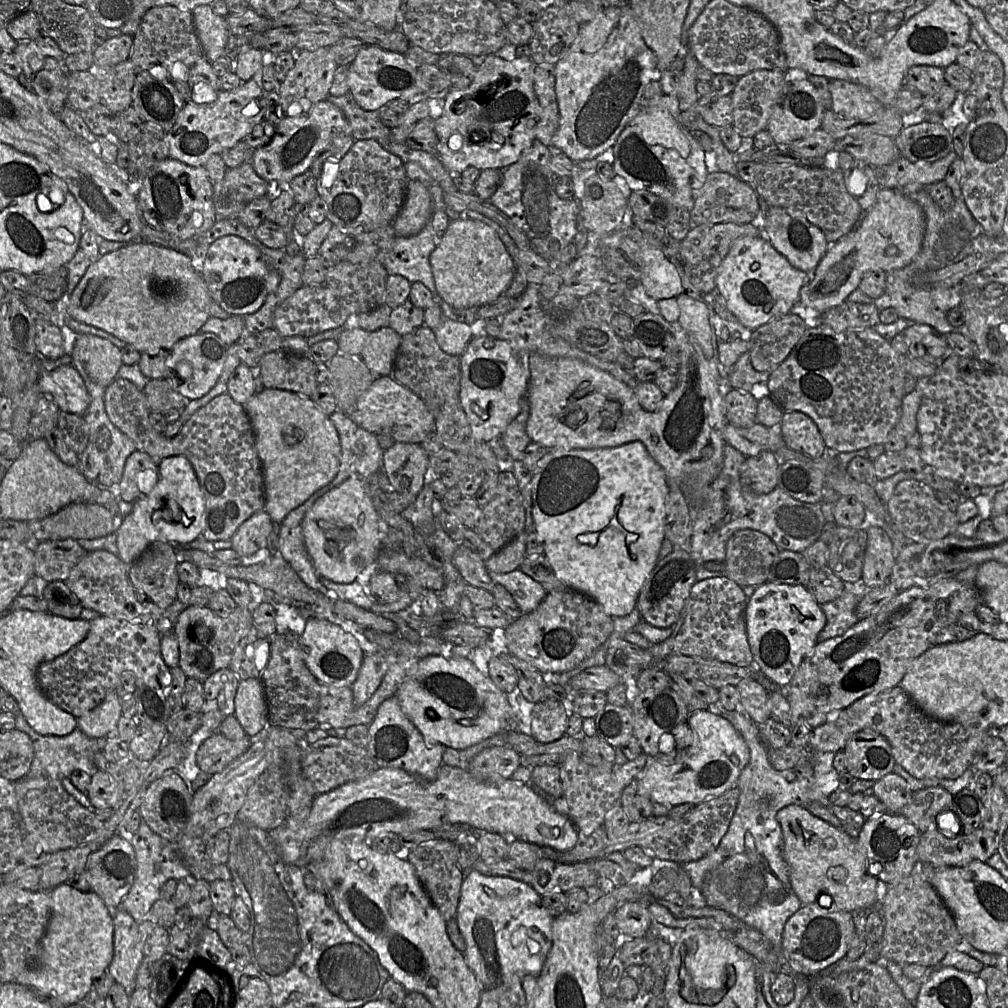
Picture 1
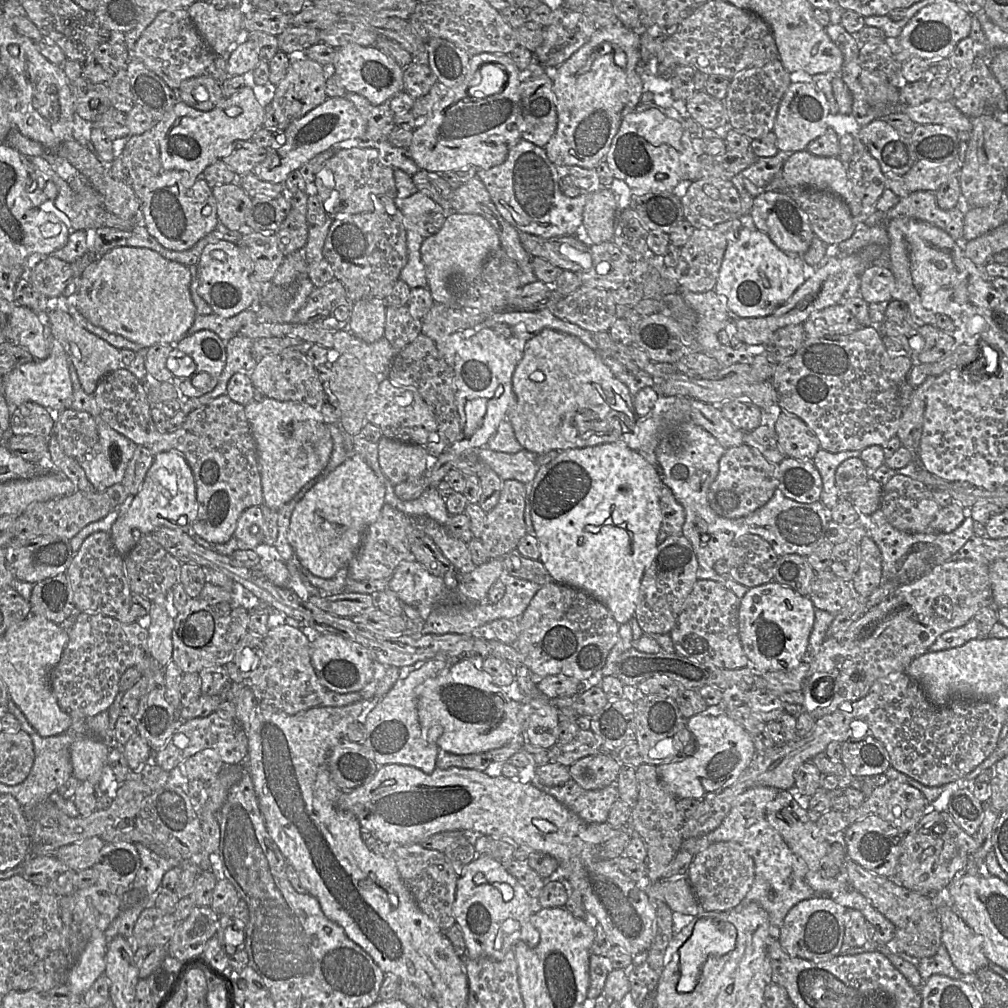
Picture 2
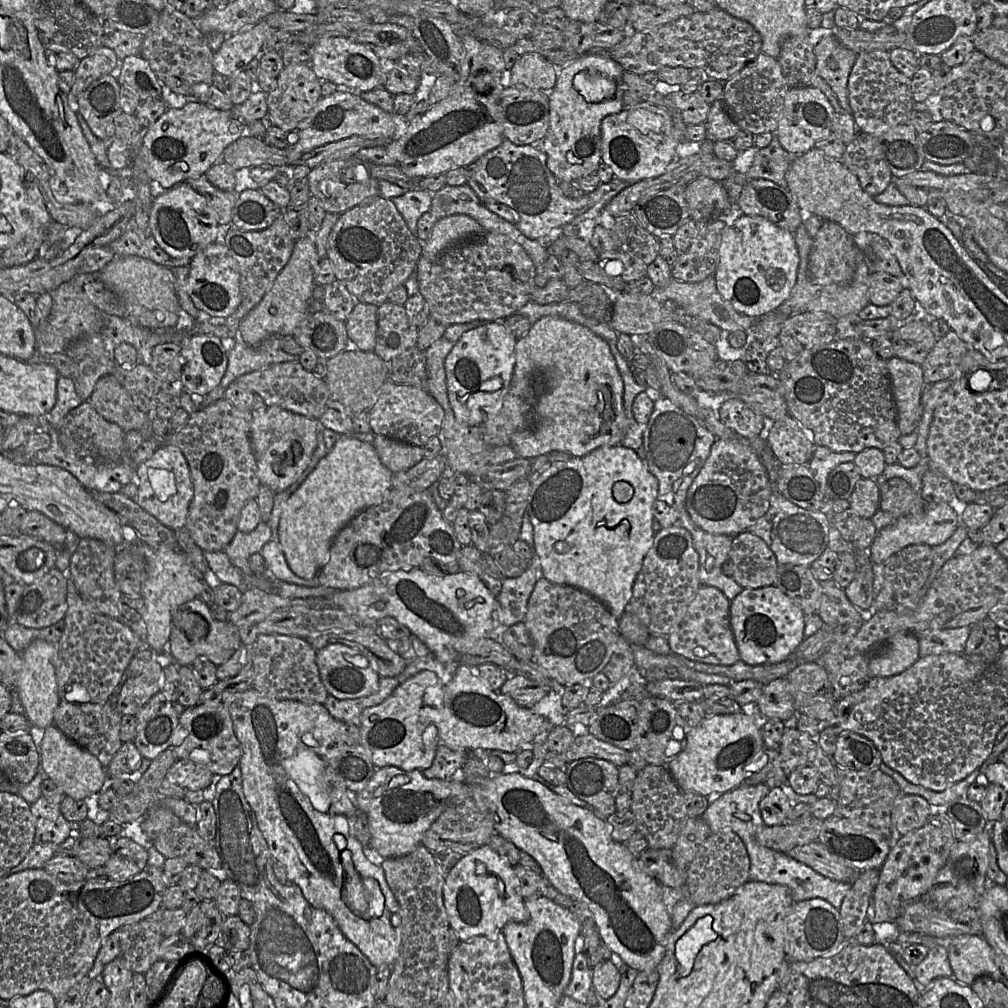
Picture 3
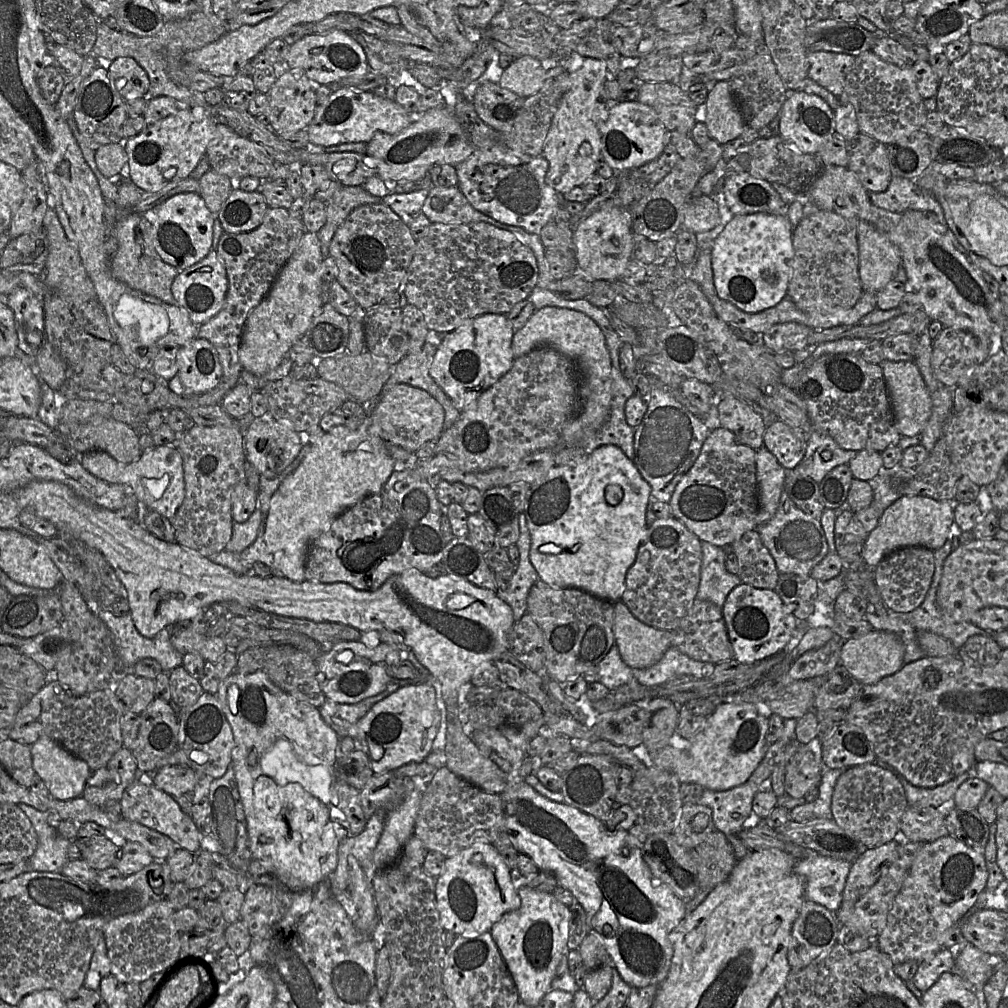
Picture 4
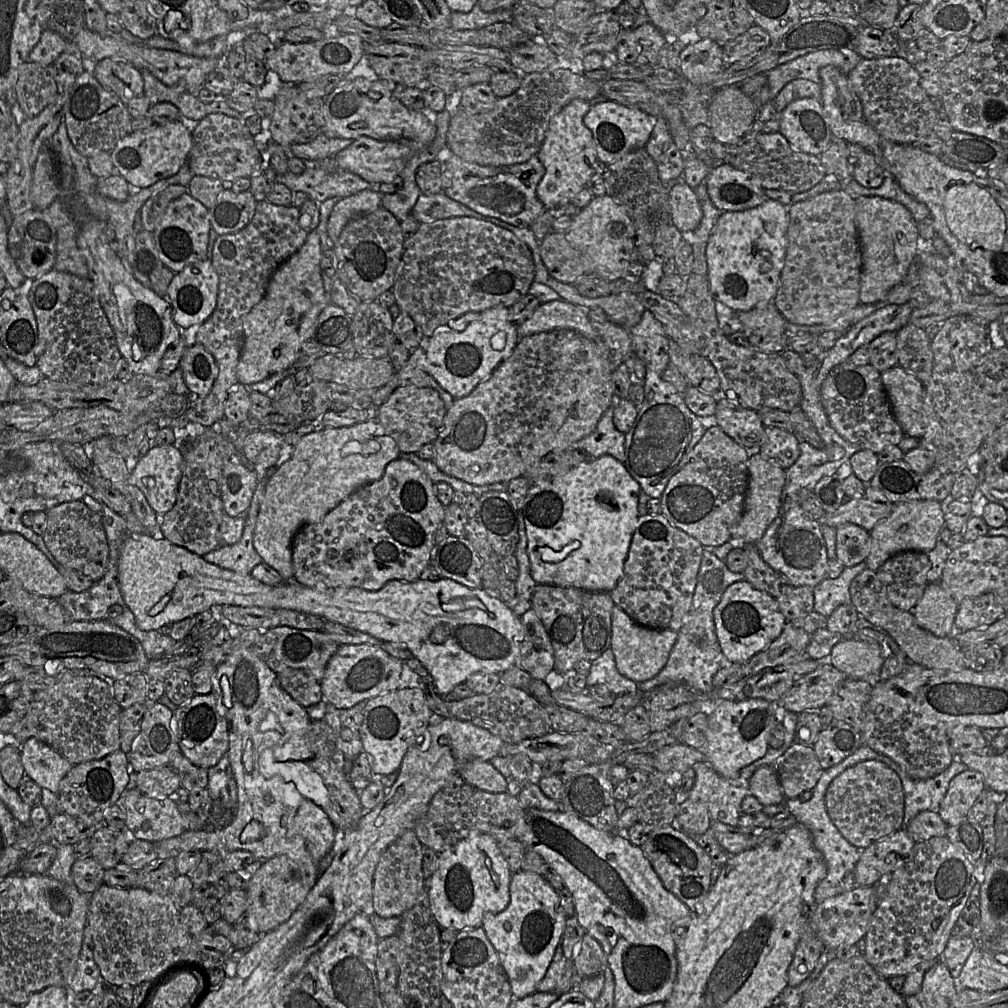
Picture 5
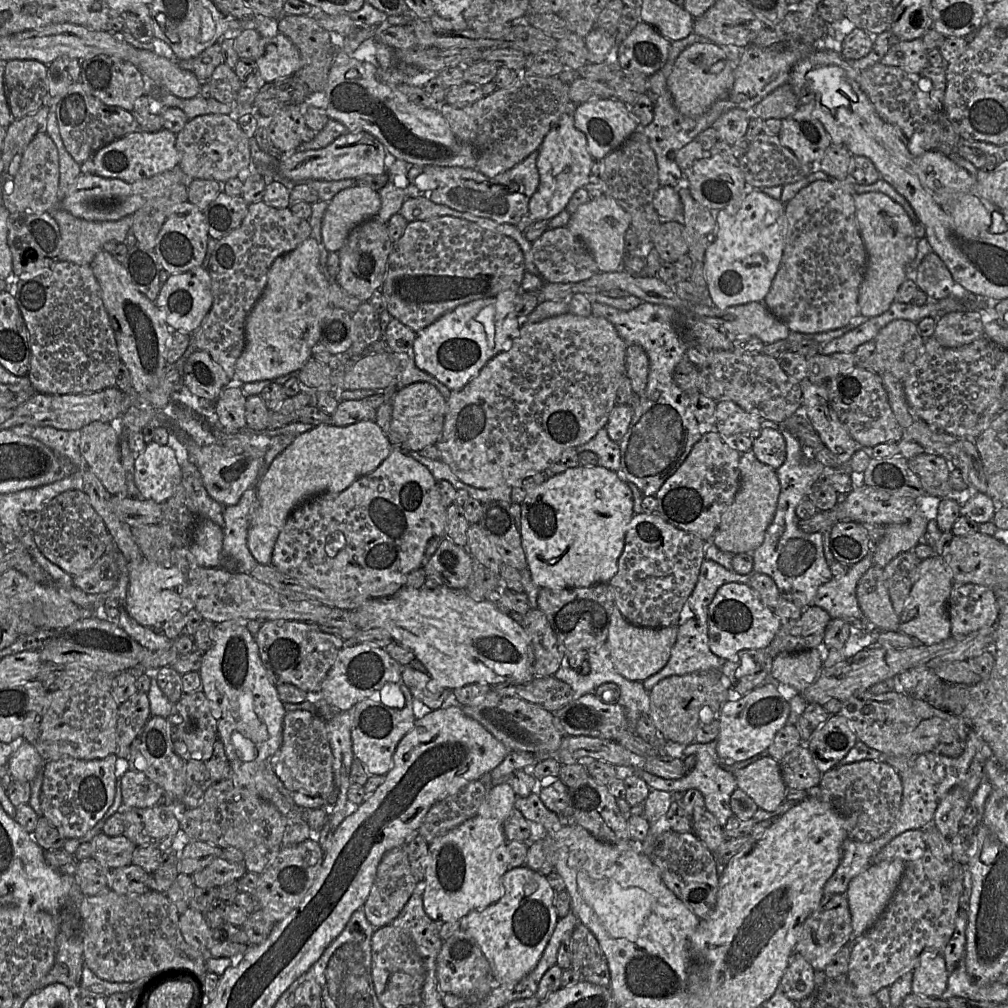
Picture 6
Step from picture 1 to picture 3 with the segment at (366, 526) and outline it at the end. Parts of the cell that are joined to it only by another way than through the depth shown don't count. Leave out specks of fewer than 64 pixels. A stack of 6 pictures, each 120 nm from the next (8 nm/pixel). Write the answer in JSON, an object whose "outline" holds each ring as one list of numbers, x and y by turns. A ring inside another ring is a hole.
{"outline":[[340,435,305,481,285,501,277,529,277,544,291,571,308,580,326,563,336,535,360,512,382,503,392,488,392,476,373,444]]}

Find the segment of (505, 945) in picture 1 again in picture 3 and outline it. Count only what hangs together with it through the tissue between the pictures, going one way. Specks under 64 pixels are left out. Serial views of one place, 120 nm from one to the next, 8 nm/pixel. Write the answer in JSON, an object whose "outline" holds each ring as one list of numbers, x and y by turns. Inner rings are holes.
{"outline":[[488,844,463,855,450,870,445,877,443,902,450,928,456,932,460,941,466,941,475,936,496,939,507,923,523,923,529,919,529,913,525,908,525,899,519,891,518,877,514,868]]}

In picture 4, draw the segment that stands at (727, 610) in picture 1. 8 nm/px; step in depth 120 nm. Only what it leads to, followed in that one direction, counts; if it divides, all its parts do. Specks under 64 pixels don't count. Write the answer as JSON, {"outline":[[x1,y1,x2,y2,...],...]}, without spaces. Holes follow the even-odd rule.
{"outline":[[695,598,686,616,671,633,671,646,694,660,716,665,733,658,722,610,710,601]]}

